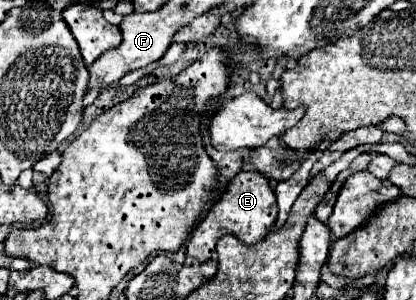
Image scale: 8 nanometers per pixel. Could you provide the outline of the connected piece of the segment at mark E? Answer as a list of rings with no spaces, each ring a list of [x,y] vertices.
[[[241,171],[229,181],[227,189],[219,197],[219,201],[209,209],[205,219],[193,229],[187,243],[187,257],[195,259],[197,263],[209,261],[215,253],[215,243],[223,235],[233,235],[245,245],[255,245],[271,231],[275,219],[277,219],[277,201],[269,181],[257,171]]]

